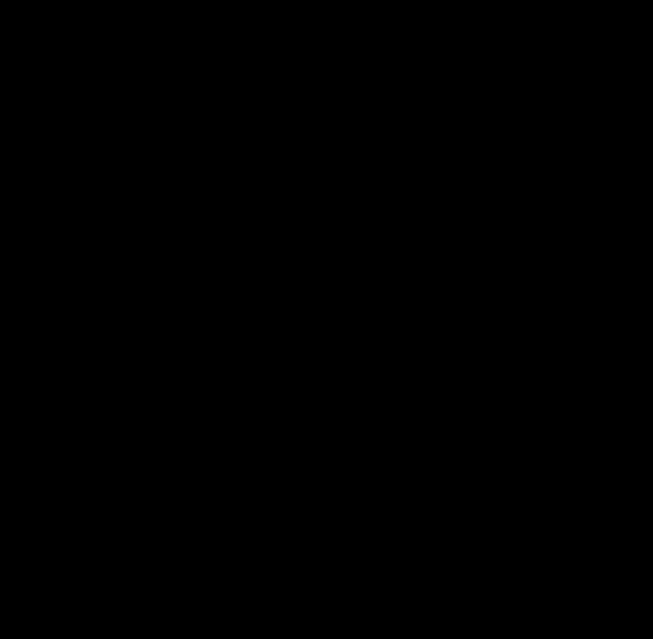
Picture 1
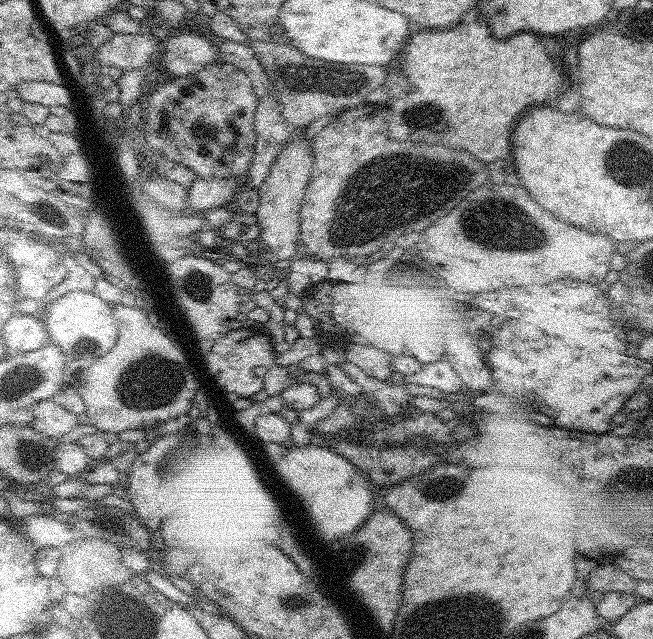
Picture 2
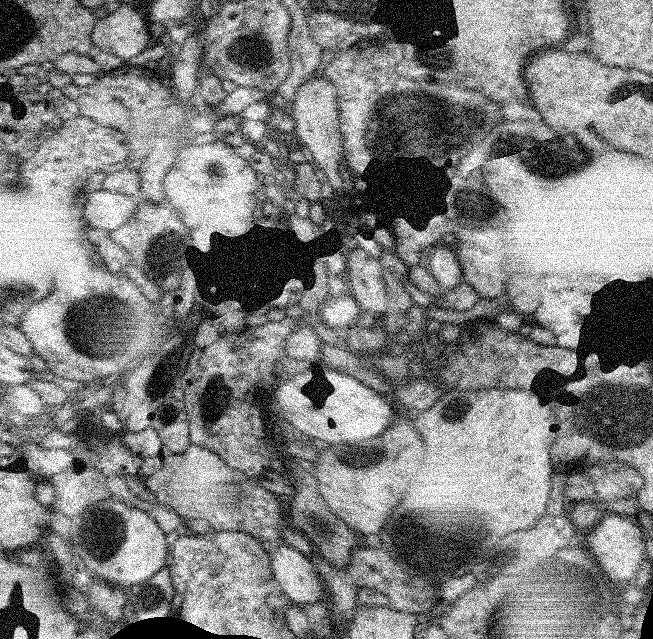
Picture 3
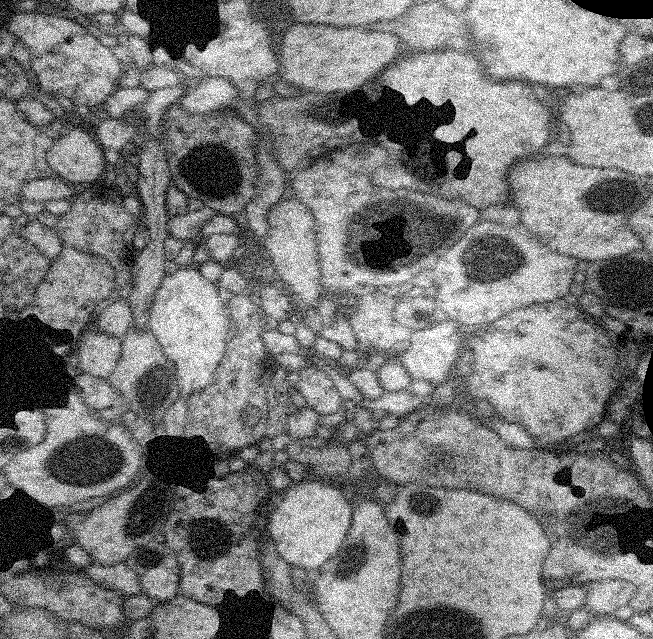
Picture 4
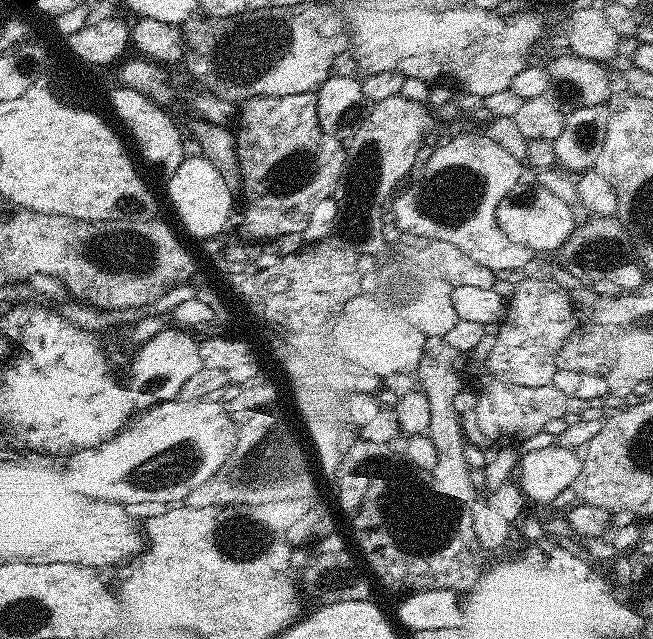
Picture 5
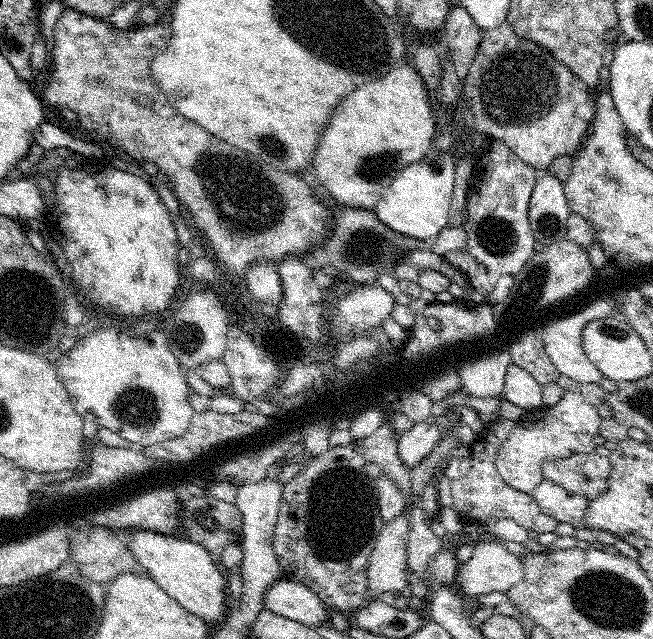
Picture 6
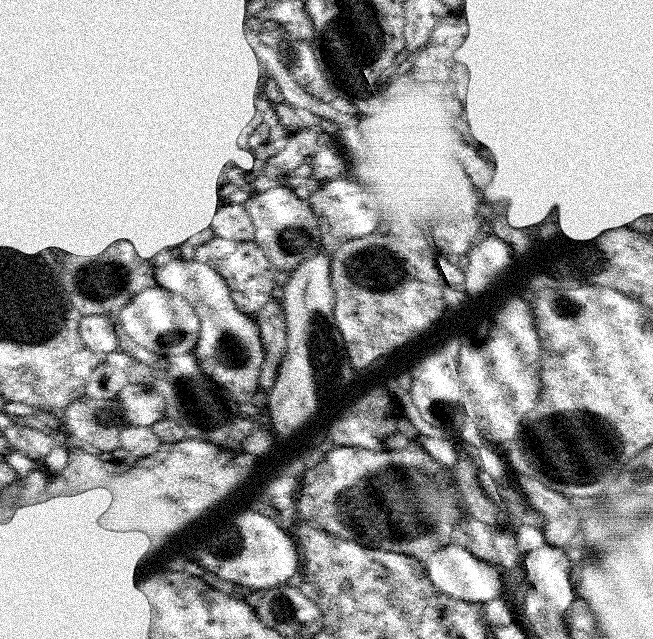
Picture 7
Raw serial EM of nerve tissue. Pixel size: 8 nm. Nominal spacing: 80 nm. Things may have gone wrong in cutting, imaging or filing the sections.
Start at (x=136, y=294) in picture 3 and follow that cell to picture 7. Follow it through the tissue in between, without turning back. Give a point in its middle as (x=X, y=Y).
(x=231, y=347)

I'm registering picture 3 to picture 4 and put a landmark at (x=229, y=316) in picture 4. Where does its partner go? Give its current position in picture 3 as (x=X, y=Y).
(x=260, y=193)

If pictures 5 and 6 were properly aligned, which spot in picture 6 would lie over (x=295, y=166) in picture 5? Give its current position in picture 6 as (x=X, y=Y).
(x=503, y=230)

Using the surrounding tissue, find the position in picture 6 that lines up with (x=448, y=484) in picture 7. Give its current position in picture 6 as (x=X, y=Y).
(x=463, y=88)

